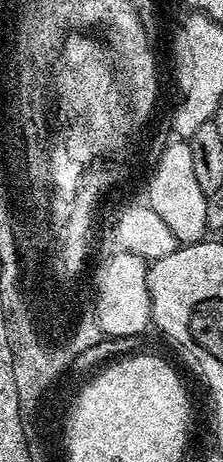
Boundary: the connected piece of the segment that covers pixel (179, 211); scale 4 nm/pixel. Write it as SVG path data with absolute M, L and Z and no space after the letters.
M174 139L167 144L154 166L150 177L150 198L148 204L151 209L168 223L172 235L176 235L179 243L193 243L201 241L207 236L206 228L206 199L207 194L200 191L200 183L196 183L196 175L192 164L192 147L189 140Z

